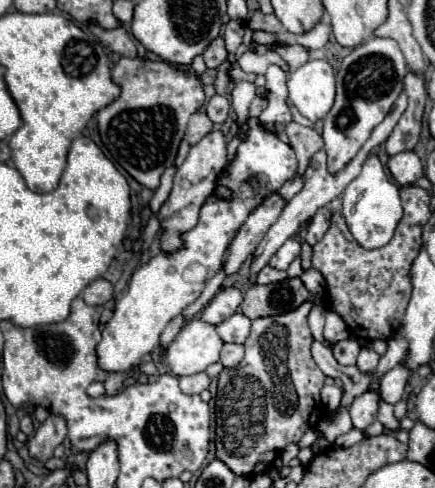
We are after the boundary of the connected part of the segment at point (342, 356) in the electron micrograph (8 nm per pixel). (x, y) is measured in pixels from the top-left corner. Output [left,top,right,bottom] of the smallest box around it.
[333,338,361,366]

